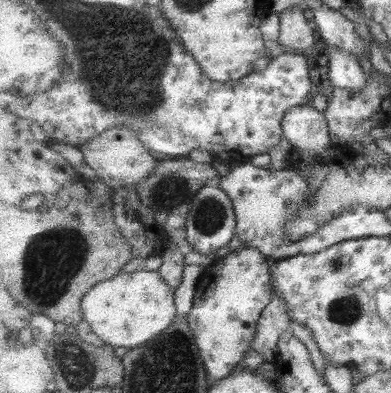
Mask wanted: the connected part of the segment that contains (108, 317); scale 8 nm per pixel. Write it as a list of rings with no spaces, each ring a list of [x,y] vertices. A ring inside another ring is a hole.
[[[146,269],[119,273],[97,283],[82,301],[84,320],[105,345],[112,347],[139,347],[173,325],[178,317],[176,290],[158,271]]]

